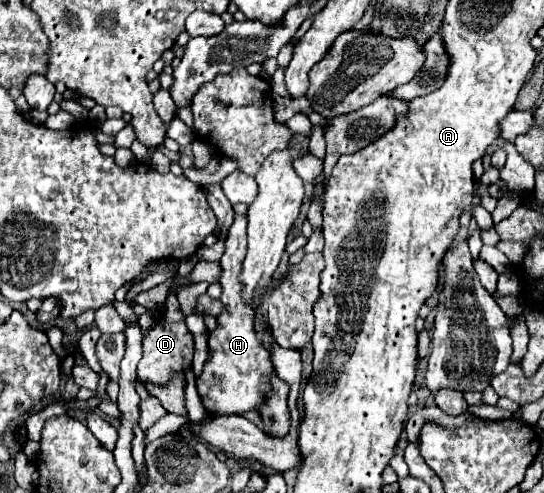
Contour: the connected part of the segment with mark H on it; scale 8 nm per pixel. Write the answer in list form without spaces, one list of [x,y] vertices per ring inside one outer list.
[[[236,215],[228,231],[226,251],[220,259],[220,301],[226,305],[226,309],[218,317],[218,327],[208,335],[210,357],[204,363],[200,377],[196,379],[196,389],[208,415],[242,415],[246,411],[258,411],[270,391],[270,379],[274,375],[270,353],[264,349],[260,335],[254,329],[254,309],[242,303],[242,285],[238,283],[242,257],[246,257],[246,217]]]

